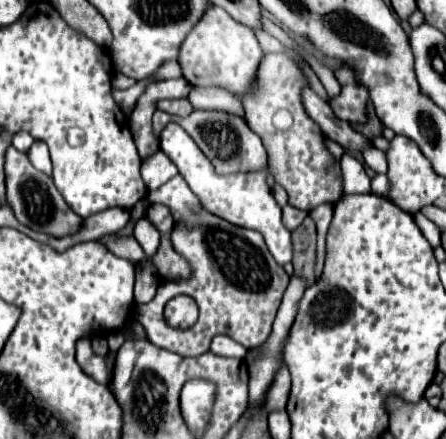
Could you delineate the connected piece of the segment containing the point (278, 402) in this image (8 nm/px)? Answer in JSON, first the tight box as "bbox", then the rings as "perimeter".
{"bbox":[267,364,291,412],"perimeter":[[[283,364],[279,374],[275,376],[271,392],[267,394],[267,410],[271,412],[271,410],[277,410],[277,408],[285,408],[287,398],[289,398],[289,390],[291,390],[291,376],[289,376],[287,366]]]}

